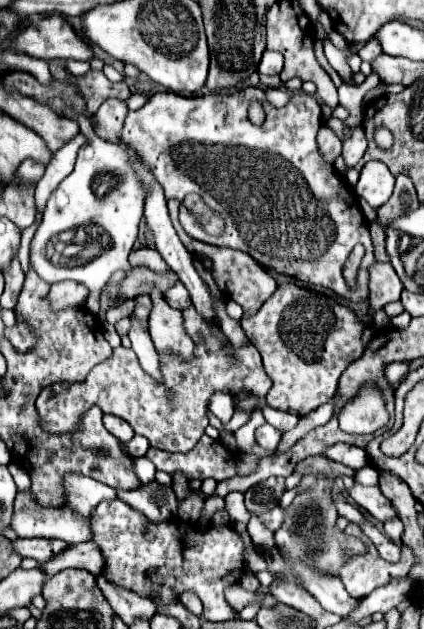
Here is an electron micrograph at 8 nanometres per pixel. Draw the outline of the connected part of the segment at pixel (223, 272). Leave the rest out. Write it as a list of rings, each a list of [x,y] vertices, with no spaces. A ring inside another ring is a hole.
[[[168,200],[168,210],[170,210],[172,224],[174,224],[174,228],[176,228],[178,236],[180,236],[180,240],[182,240],[182,244],[186,246],[186,250],[190,250],[192,255],[195,254],[198,257],[210,259],[210,262],[212,262],[212,278],[214,278],[216,286],[222,290],[224,298],[238,302],[238,304],[244,308],[244,314],[246,314],[246,316],[256,314],[256,312],[260,310],[260,306],[262,306],[262,304],[274,294],[274,290],[278,288],[276,280],[274,280],[266,270],[262,270],[262,266],[260,266],[252,256],[248,256],[246,252],[232,250],[232,248],[216,248],[216,246],[212,246],[212,244],[204,244],[204,242],[198,242],[198,240],[194,240],[194,238],[190,238],[190,236],[182,230],[182,226],[180,226],[180,220],[178,220],[178,206],[180,206],[178,200]]]

